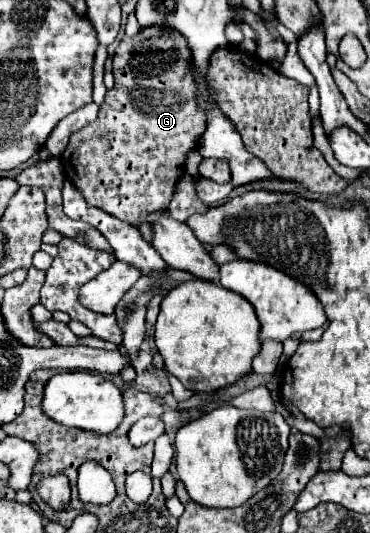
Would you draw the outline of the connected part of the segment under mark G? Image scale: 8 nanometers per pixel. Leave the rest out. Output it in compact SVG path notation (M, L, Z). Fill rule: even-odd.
M158 26L142 28L134 38L124 38L114 54L116 84L106 92L96 122L74 132L62 154L66 176L72 178L86 202L130 224L168 208L174 184L184 172L182 166L186 162L186 152L200 146L206 130L207 116L197 105L196 82L194 74L190 72L188 48L184 46L188 44L176 30Z

